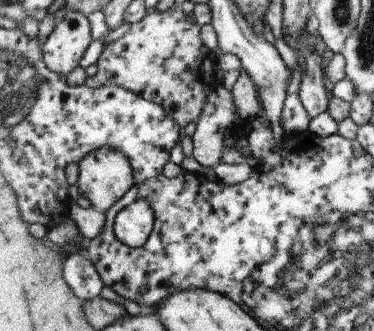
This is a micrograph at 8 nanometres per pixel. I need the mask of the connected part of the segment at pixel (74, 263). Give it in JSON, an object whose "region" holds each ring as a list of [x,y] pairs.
{"region":[[[71,254],[65,259],[65,279],[81,301],[91,301],[101,295],[105,285],[100,271],[86,254]]]}

